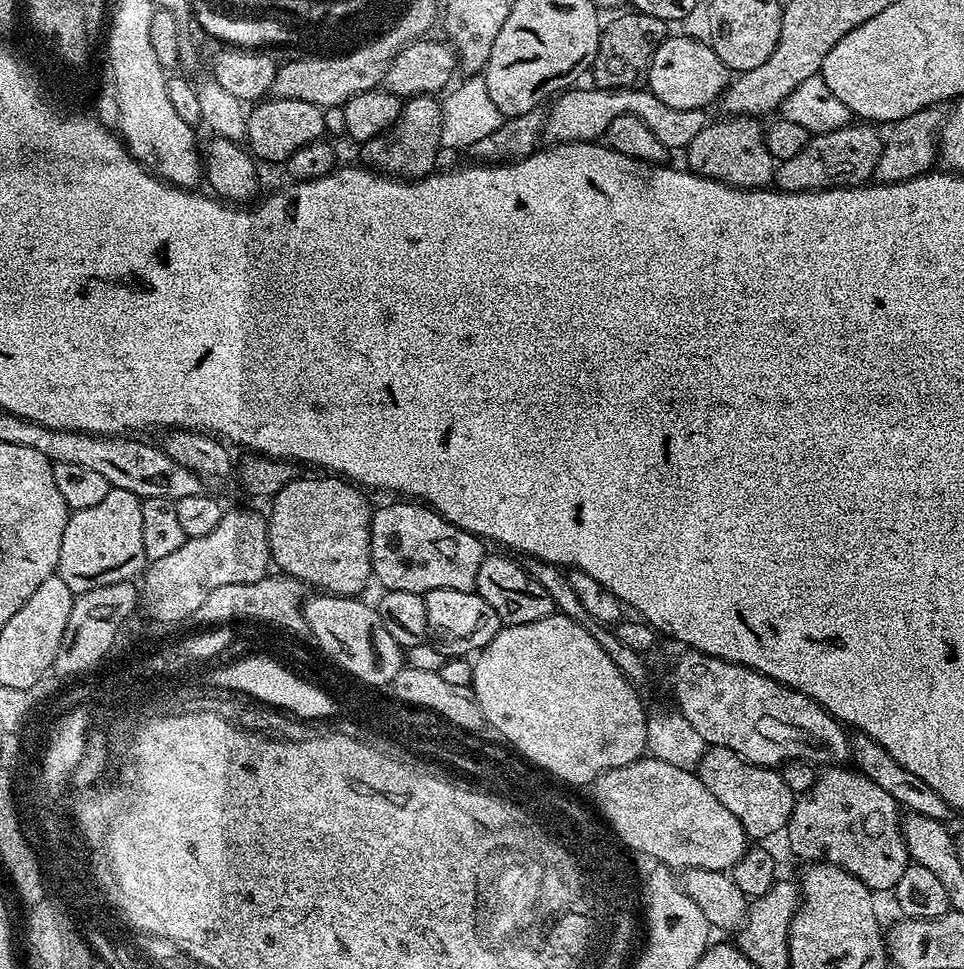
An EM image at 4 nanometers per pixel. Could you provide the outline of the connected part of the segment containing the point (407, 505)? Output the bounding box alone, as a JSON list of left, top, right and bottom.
[370,502,486,593]

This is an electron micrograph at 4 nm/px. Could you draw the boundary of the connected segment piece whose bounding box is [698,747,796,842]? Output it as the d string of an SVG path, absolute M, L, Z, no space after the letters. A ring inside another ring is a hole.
M709 747L700 760L698 775L706 789L722 802L724 811L734 814L734 818L742 822L742 830L749 841L764 842L767 836L776 836L779 832L781 835L787 829L796 796L776 768L752 764L729 748Z

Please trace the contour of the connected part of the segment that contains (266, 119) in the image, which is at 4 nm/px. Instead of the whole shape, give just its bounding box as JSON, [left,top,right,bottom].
[245,98,325,165]

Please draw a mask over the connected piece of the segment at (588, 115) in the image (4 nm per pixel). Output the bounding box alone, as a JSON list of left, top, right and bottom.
[546,86,710,150]

